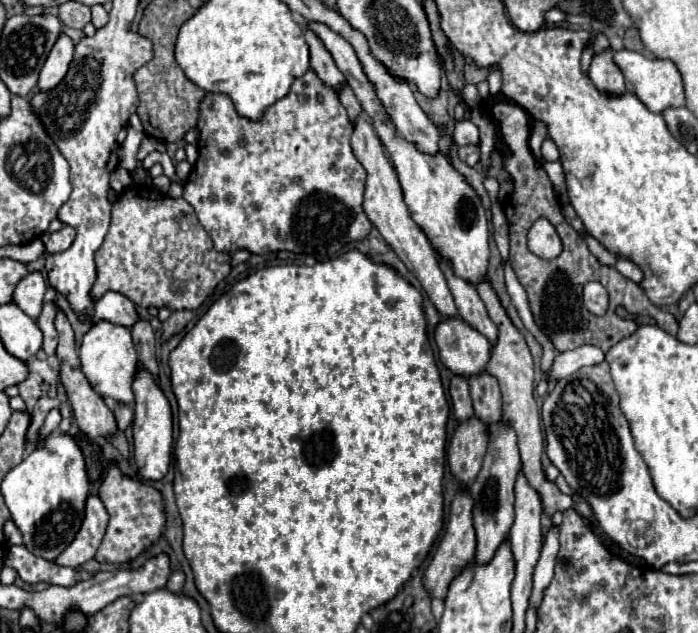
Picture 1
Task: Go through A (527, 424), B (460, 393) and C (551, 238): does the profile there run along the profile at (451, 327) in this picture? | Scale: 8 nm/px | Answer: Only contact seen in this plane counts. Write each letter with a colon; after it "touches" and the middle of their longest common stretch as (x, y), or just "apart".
A: touches (488, 357)
B: touches (460, 374)
C: apart

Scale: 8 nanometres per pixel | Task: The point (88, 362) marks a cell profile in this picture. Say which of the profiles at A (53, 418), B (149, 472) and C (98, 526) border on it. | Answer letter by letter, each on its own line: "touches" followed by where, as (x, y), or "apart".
A: apart
B: touches (131, 384)
C: apart

